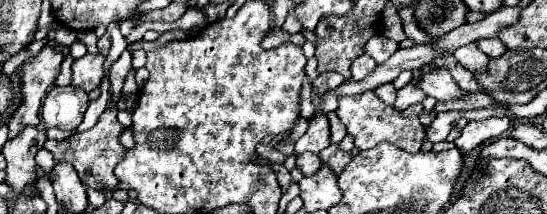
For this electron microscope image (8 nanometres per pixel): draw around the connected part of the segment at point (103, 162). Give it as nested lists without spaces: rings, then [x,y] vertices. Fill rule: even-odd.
[[[107,107],[97,125],[91,127],[89,131],[75,131],[71,137],[63,141],[45,141],[45,149],[49,149],[55,157],[55,161],[69,161],[75,171],[79,173],[81,181],[93,189],[115,189],[117,187],[117,177],[113,173],[117,161],[125,155],[125,147],[119,143],[119,135],[123,131],[123,125],[117,121],[117,107]]]

